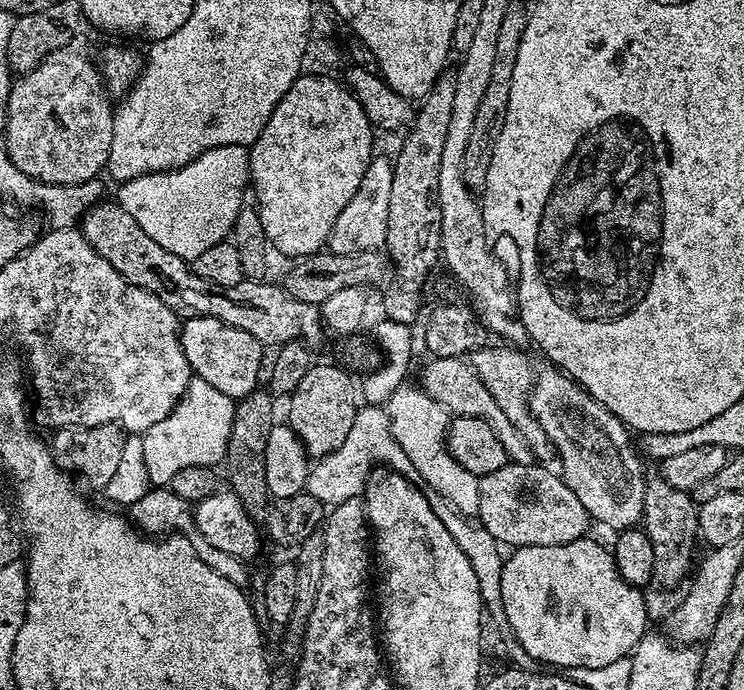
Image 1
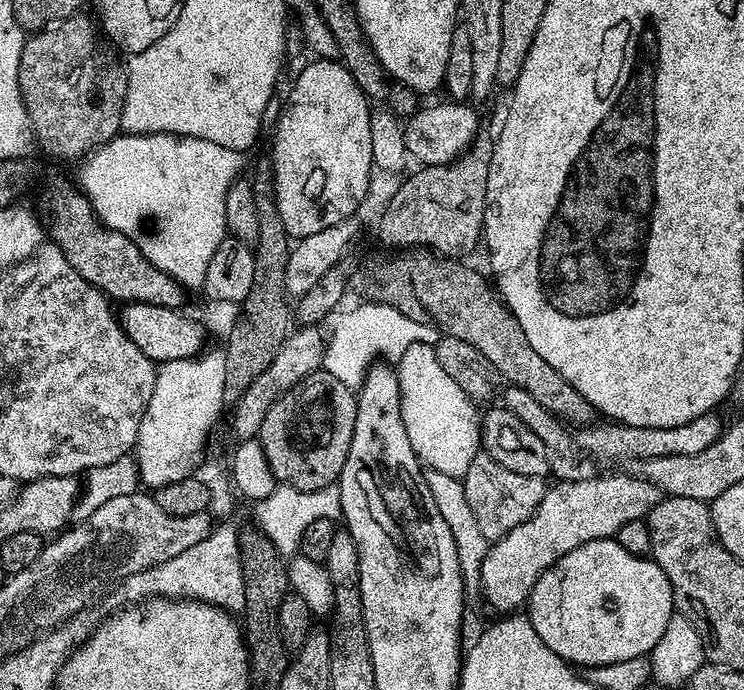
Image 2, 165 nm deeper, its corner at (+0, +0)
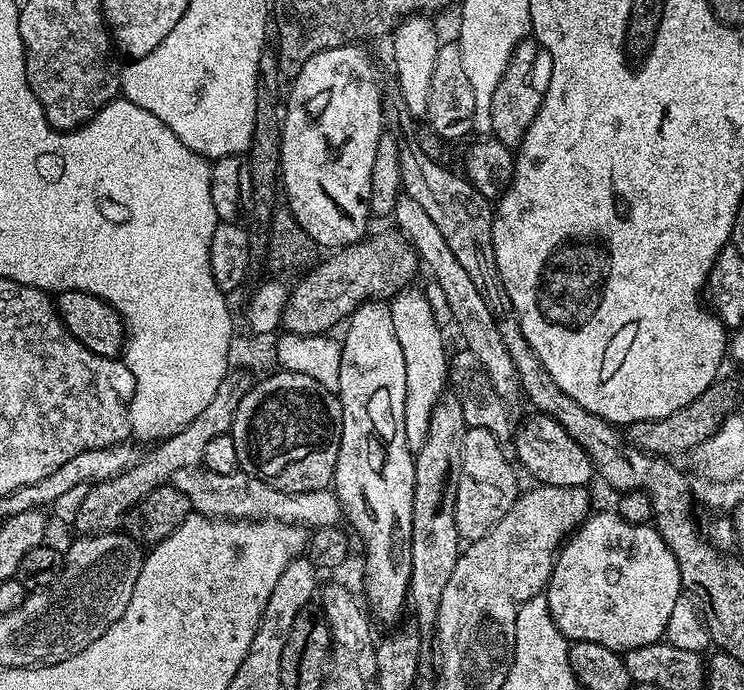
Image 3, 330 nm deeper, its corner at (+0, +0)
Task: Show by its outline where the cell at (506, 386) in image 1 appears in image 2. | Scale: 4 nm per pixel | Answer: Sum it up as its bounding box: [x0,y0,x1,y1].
[574,411,722,462]

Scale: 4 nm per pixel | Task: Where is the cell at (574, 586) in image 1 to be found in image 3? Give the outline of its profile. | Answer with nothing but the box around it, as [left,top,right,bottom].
[546,510,682,654]

